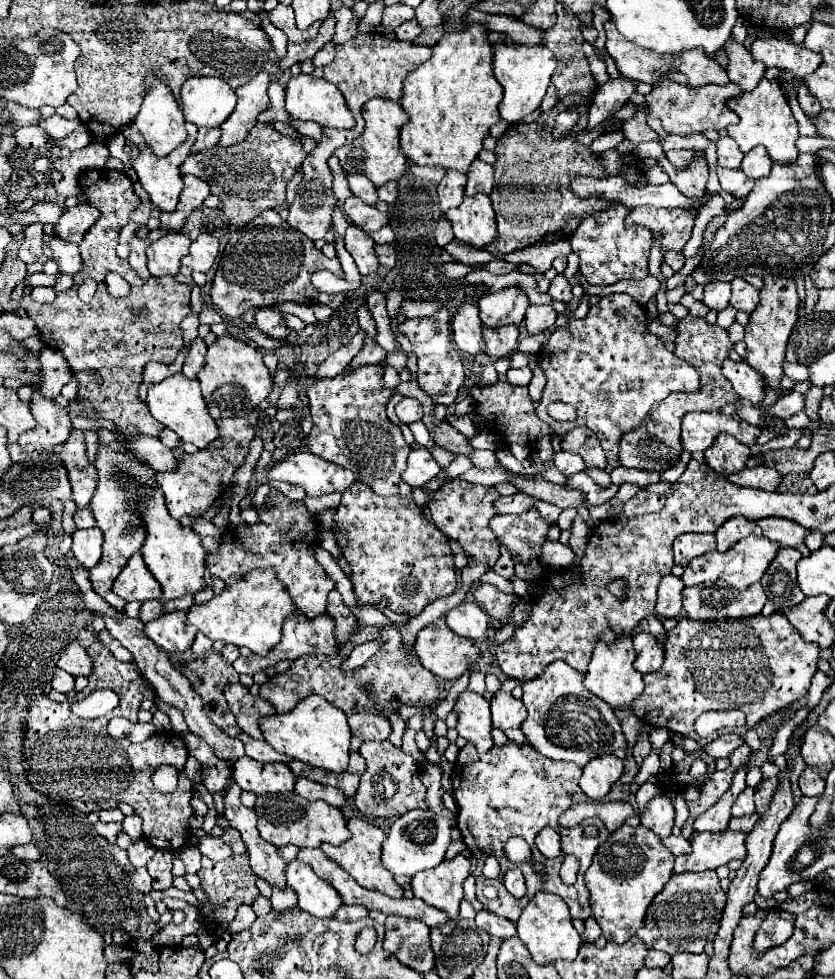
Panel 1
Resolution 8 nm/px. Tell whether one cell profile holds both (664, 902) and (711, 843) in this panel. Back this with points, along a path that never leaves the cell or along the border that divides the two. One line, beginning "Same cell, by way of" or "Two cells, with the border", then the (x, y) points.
Two cells, with the border (673, 874), (679, 874), (684, 872), (698, 873), (705, 872), (706, 870), (716, 869)

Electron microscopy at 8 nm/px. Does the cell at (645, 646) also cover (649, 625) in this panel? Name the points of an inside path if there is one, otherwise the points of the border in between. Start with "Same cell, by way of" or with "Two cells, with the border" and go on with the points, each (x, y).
Two cells, with the border (642, 631), (650, 632), (650, 634), (653, 634), (659, 640), (660, 644), (664, 644)

